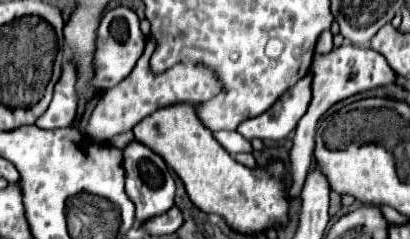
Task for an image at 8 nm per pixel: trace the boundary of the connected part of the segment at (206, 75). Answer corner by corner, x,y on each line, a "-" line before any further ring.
155,37
149,39
147,49
143,51
143,57
137,61
135,69
113,89
107,89
107,93
103,93
103,97
99,99
99,103
95,105
89,123
87,123
87,135
93,141
109,141
113,135
129,131
137,125
137,121
141,121
143,117
155,113
161,107
169,107
169,105
177,105
177,103
203,103
207,99
211,99
215,93
221,93
221,85
215,79
215,73
211,73
211,69
203,67
203,65
175,65
163,73
153,73
149,67
149,59
151,53
155,49

